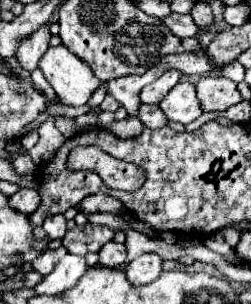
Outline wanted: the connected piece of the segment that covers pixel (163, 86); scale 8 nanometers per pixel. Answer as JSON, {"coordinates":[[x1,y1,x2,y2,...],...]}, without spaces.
{"coordinates":[[176,69,166,71,160,79,156,79,154,83,146,85,140,91,140,101,142,103,160,103,166,97,166,93,180,81,180,77,182,77,182,73,176,71]]}

